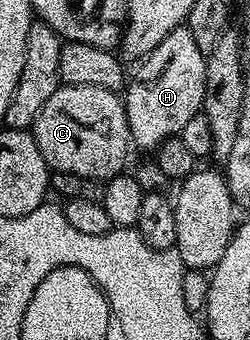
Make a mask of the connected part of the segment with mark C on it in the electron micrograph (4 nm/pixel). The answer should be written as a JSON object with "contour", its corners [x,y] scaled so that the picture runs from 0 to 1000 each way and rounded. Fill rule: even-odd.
{"contour":[[[240,250],[232,265],[180,294],[180,318],[140,344],[132,391],[164,459],[208,503],[240,512],[288,512],[328,524],[424,529],[496,509],[508,476],[508,429],[524,418],[524,391],[508,374],[508,318],[496,291],[424,253],[276,253]]]}

